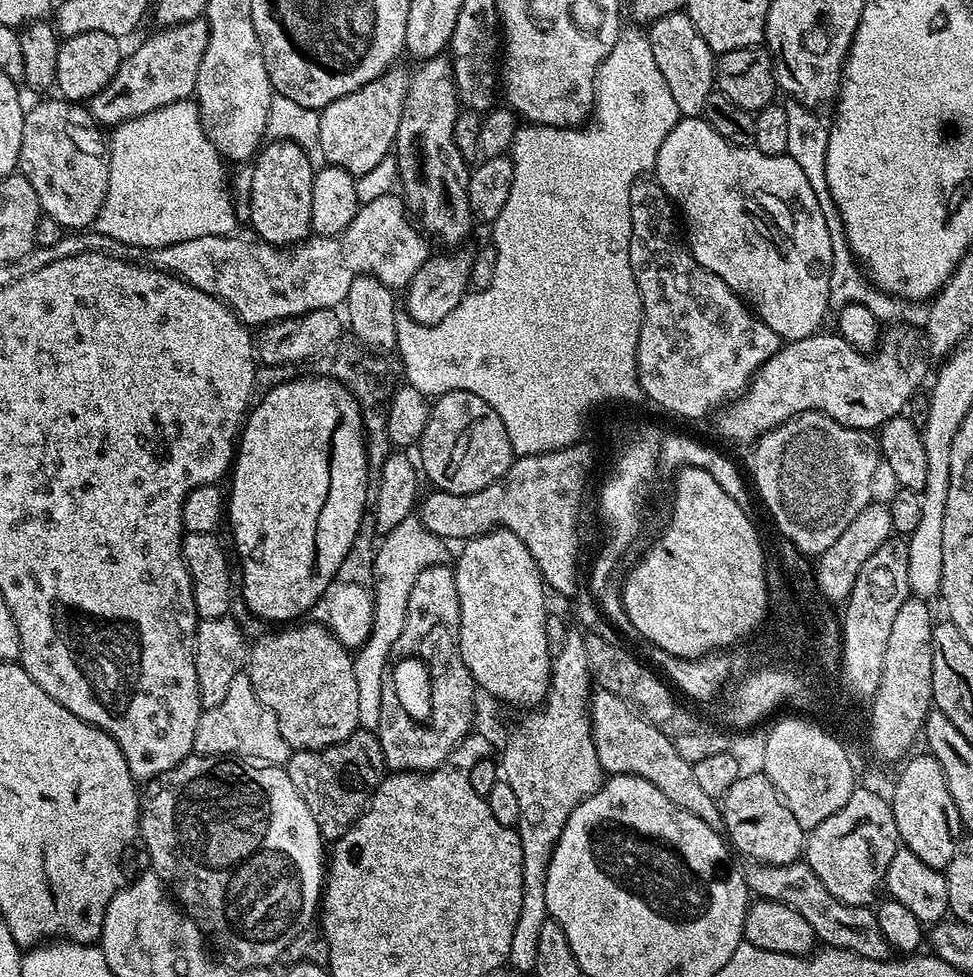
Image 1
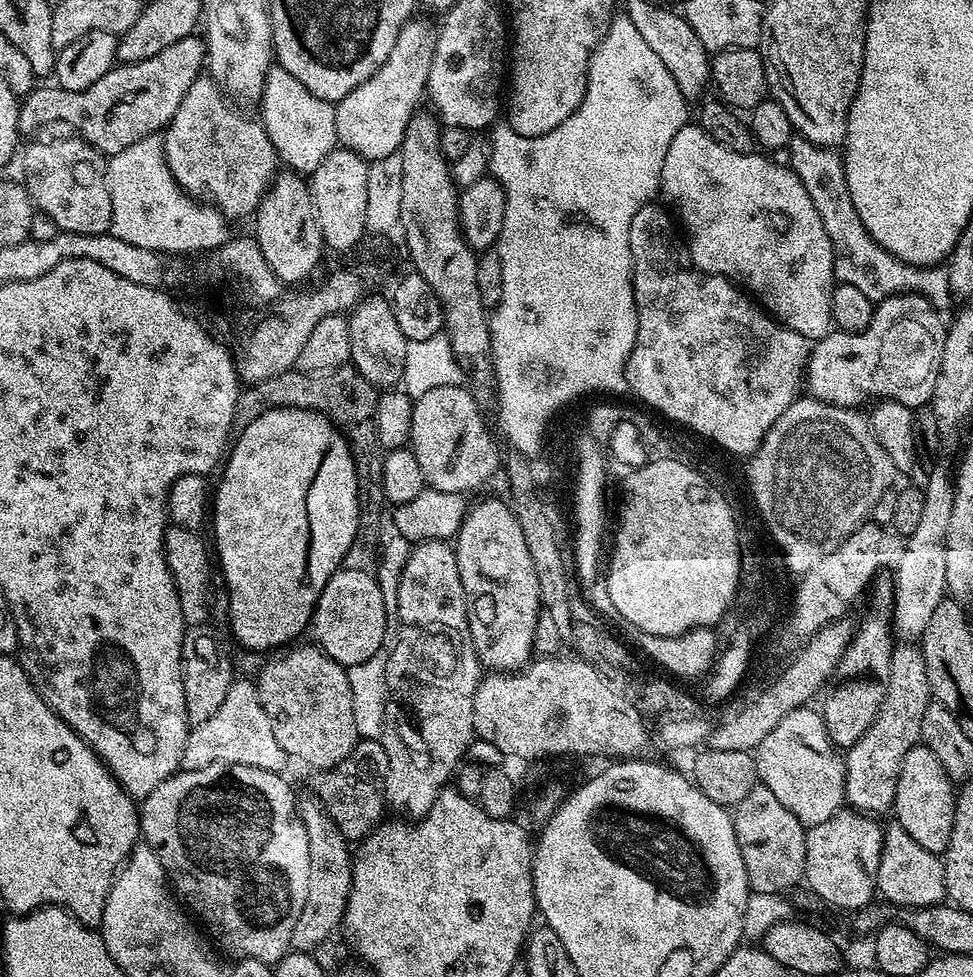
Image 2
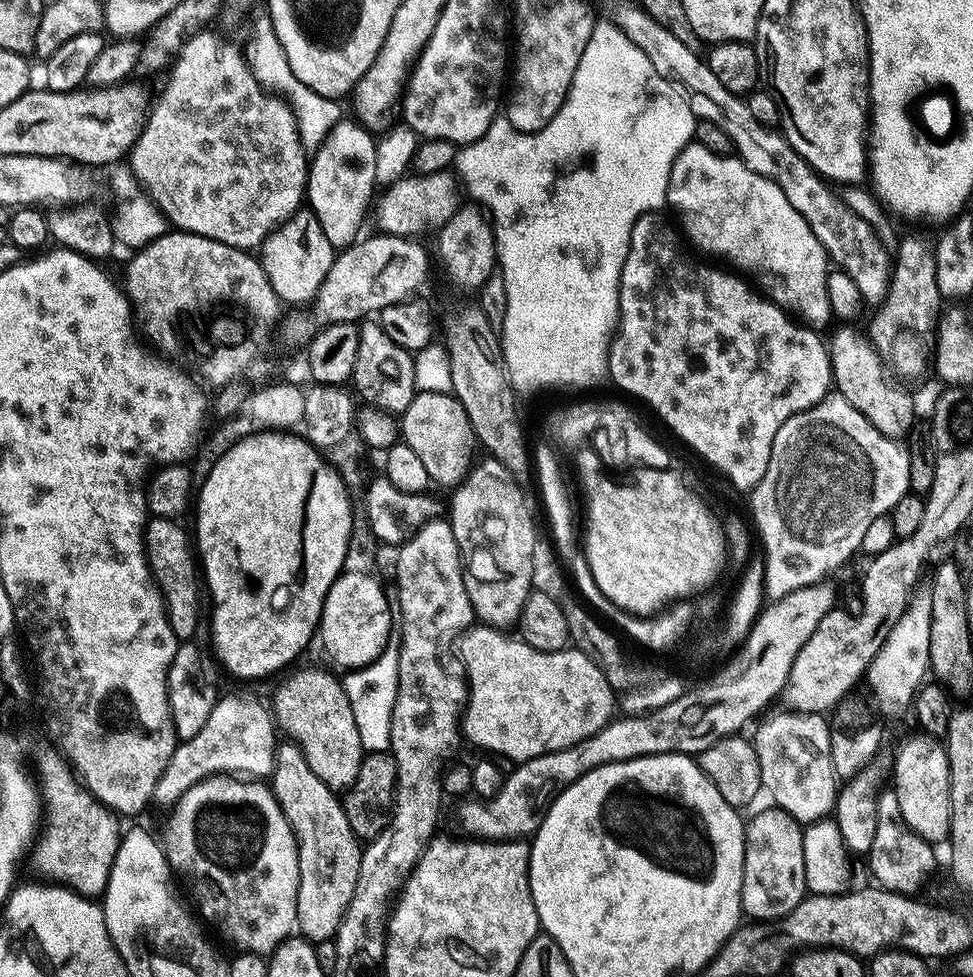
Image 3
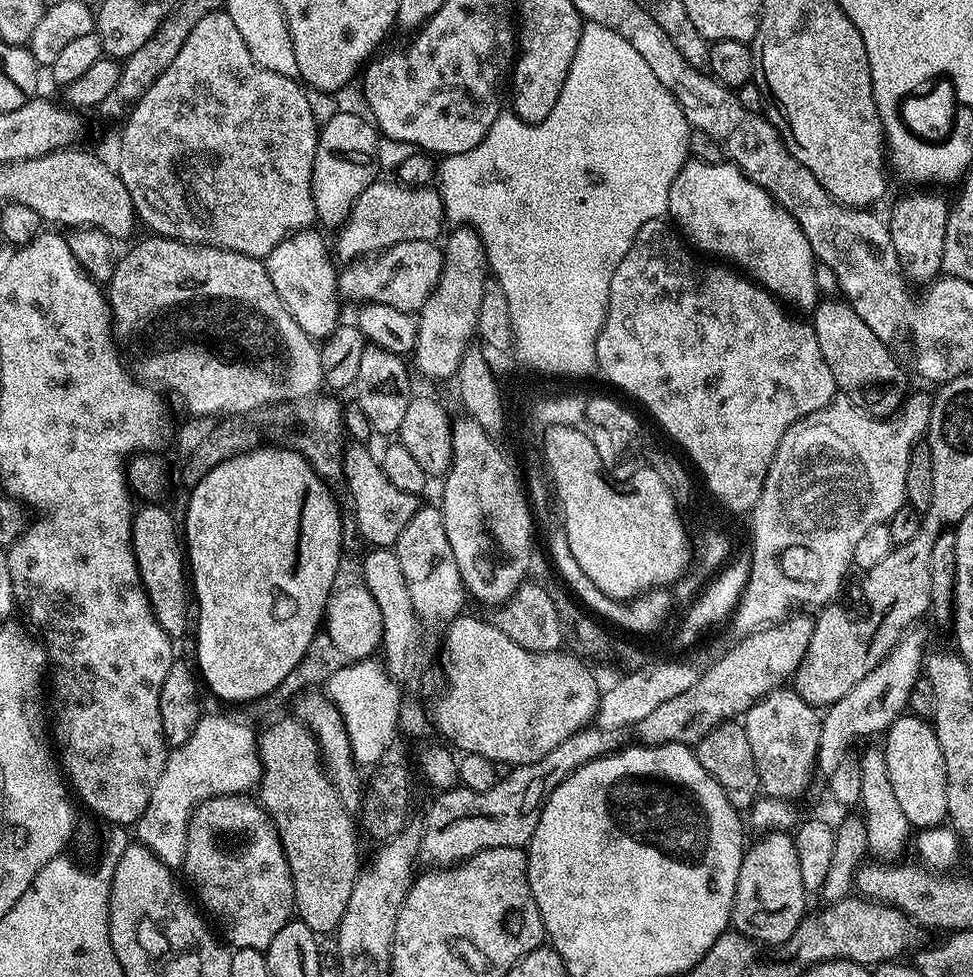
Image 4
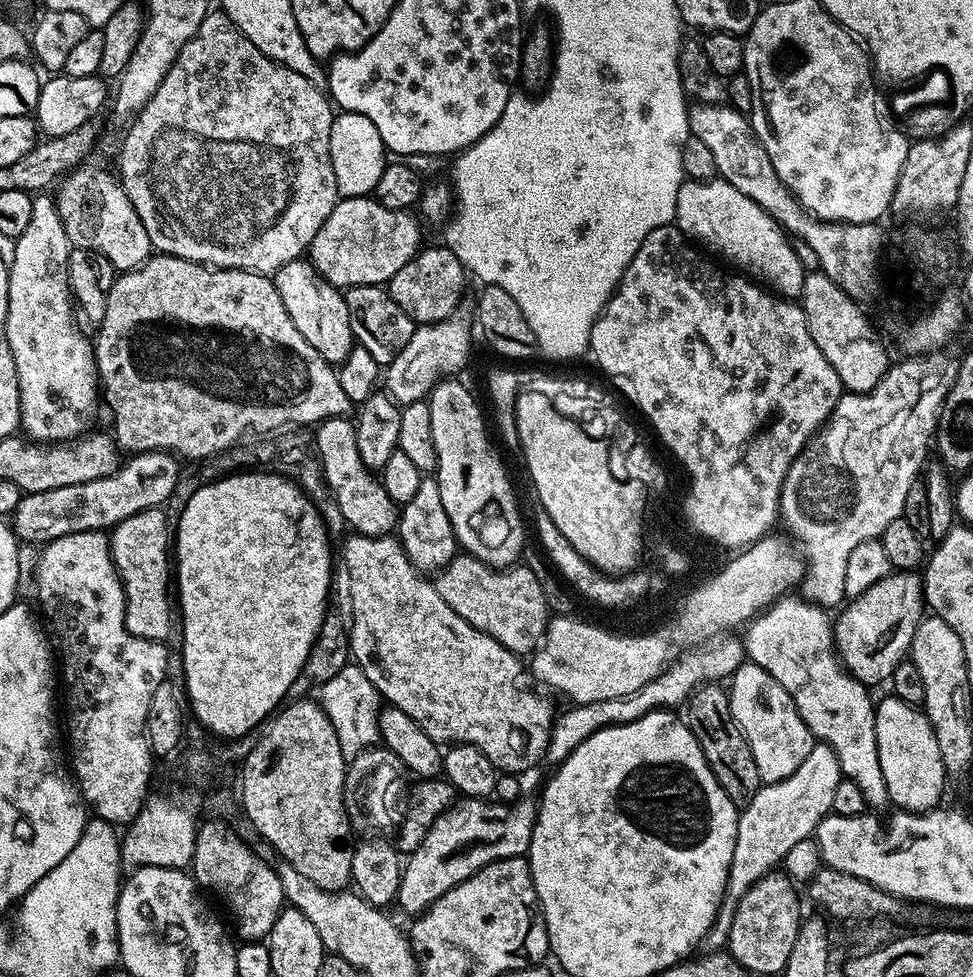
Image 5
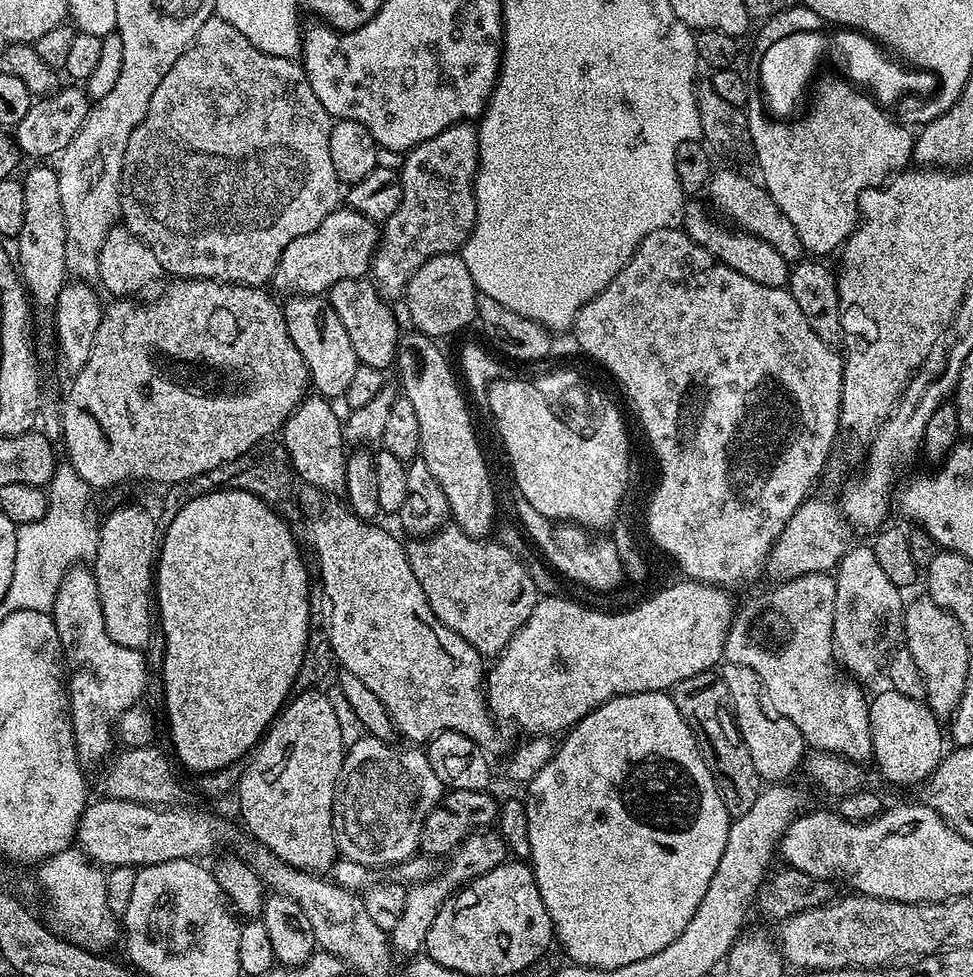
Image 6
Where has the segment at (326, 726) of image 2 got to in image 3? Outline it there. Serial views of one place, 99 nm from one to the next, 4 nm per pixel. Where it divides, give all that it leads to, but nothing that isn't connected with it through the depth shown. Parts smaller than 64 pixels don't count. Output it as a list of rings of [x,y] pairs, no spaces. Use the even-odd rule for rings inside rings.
[[[304,668],[293,676],[288,676],[276,688],[276,697],[270,700],[270,711],[274,723],[281,733],[284,732],[291,743],[297,744],[314,774],[326,782],[333,790],[346,790],[358,778],[360,764],[366,755],[358,738],[358,726],[354,726],[354,713],[350,711],[350,698],[346,698],[346,690],[339,679],[335,680],[328,672],[320,668]]]

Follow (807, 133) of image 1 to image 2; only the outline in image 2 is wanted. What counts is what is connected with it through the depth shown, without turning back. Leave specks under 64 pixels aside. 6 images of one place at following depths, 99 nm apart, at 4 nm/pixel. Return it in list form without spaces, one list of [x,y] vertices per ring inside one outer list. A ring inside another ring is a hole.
[[[796,134],[787,146],[786,155],[790,160],[789,168],[806,187],[822,226],[826,229],[826,236],[830,238],[837,283],[856,286],[875,304],[903,292],[924,296],[937,310],[945,310],[950,302],[953,303],[945,267],[932,265],[928,268],[915,268],[894,258],[870,238],[869,232],[858,218],[854,204],[850,202],[843,159],[835,149],[818,147],[804,136]]]

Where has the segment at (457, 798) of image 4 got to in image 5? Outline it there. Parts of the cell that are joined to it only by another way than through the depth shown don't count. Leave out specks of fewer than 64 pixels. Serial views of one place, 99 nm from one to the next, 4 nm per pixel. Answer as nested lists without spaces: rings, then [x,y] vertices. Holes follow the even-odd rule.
[[[460,798],[457,801],[456,805],[453,803],[441,811],[432,821],[420,845],[413,852],[407,853],[403,861],[395,903],[400,904],[404,912],[412,912],[411,914],[425,912],[438,898],[442,898],[442,894],[466,882],[466,878],[470,878],[490,862],[524,856],[528,851],[532,841],[532,828],[536,825],[538,804],[535,799],[516,800],[513,804],[488,804],[492,802],[484,798]]]

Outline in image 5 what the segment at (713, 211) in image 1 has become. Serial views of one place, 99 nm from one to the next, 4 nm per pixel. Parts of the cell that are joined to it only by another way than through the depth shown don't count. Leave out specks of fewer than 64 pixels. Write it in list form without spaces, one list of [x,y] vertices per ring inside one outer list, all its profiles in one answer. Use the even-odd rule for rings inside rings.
[[[685,179],[678,190],[674,224],[685,237],[709,244],[730,263],[745,268],[740,270],[767,286],[773,293],[784,298],[798,298],[802,294],[806,271],[795,254],[789,233],[776,223],[773,216],[766,214],[758,202],[746,198],[742,190],[730,186],[724,179]]]

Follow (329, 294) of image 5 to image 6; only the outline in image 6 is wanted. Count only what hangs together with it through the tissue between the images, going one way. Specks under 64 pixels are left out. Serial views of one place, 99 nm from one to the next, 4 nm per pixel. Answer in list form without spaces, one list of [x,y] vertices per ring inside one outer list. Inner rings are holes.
[[[296,294],[289,300],[292,301],[282,308],[287,334],[294,352],[304,359],[312,375],[312,384],[316,387],[313,389],[325,398],[343,397],[358,367],[354,346],[350,346],[350,334],[346,334],[346,326],[342,326],[338,314],[327,299],[319,295]]]

